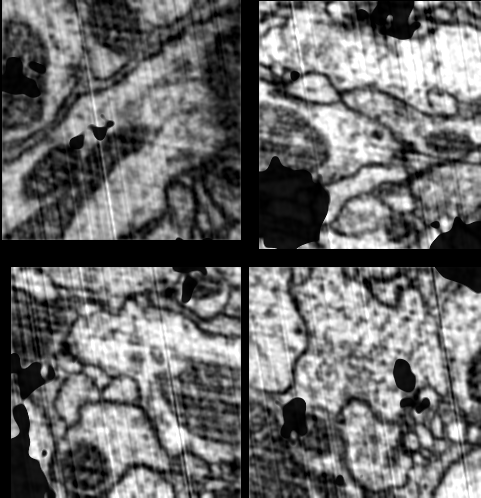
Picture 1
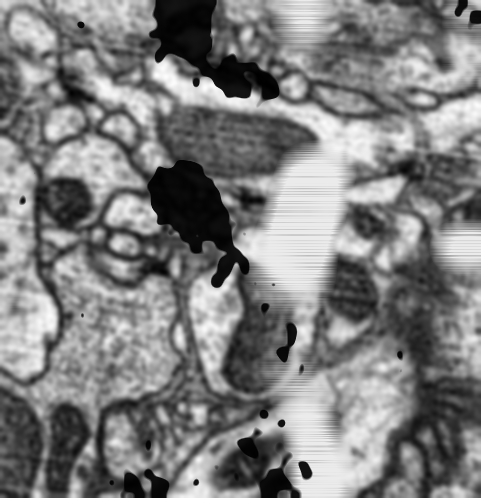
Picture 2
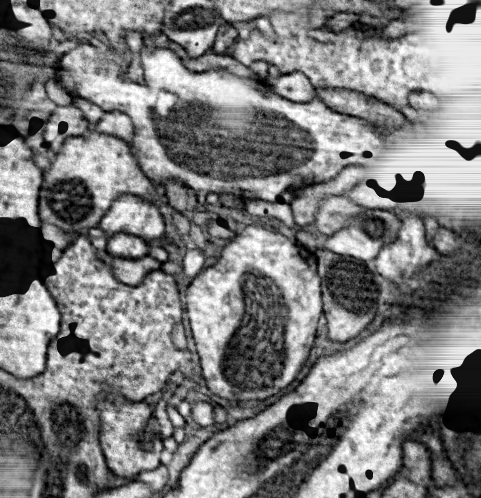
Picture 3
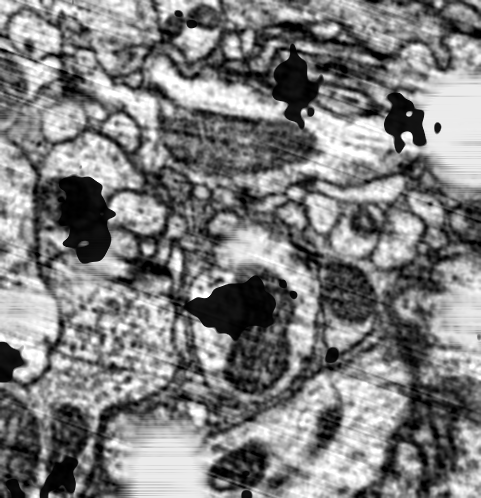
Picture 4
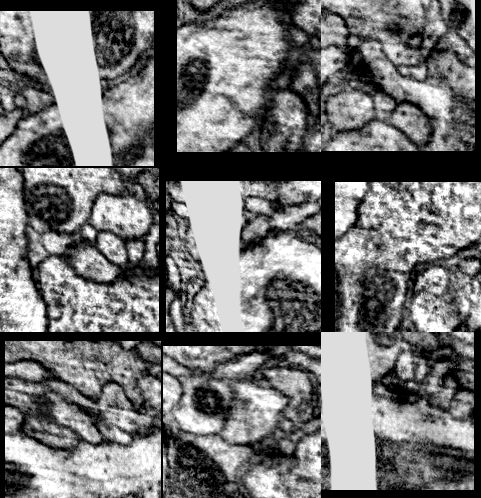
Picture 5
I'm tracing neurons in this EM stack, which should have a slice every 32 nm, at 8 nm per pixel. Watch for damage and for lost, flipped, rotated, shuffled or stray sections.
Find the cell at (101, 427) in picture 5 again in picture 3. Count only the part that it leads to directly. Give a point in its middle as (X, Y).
(418, 100)

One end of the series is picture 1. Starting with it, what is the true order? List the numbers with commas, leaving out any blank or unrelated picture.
1, 3, 2, 4, 5

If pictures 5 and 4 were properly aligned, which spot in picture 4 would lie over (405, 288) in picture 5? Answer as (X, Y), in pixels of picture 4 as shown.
(96, 434)

